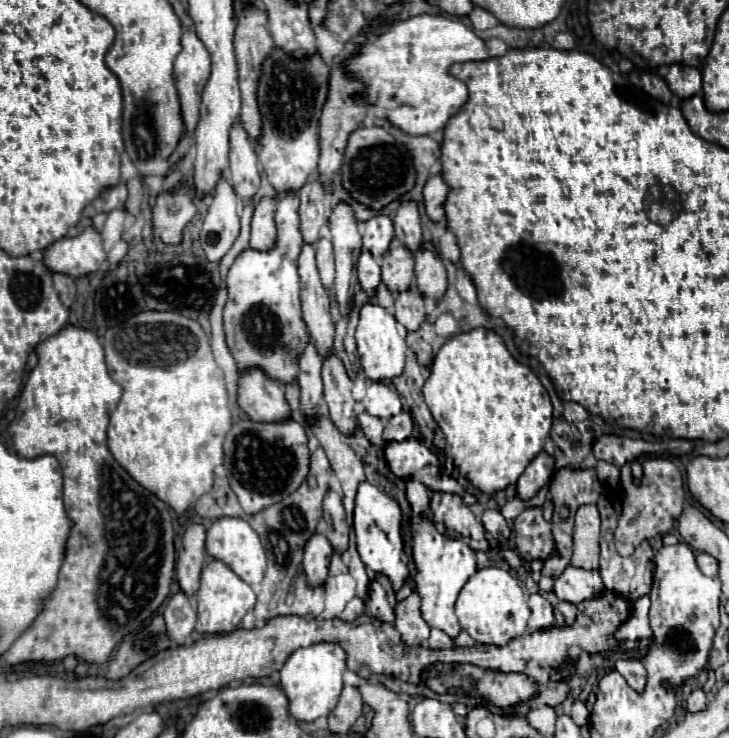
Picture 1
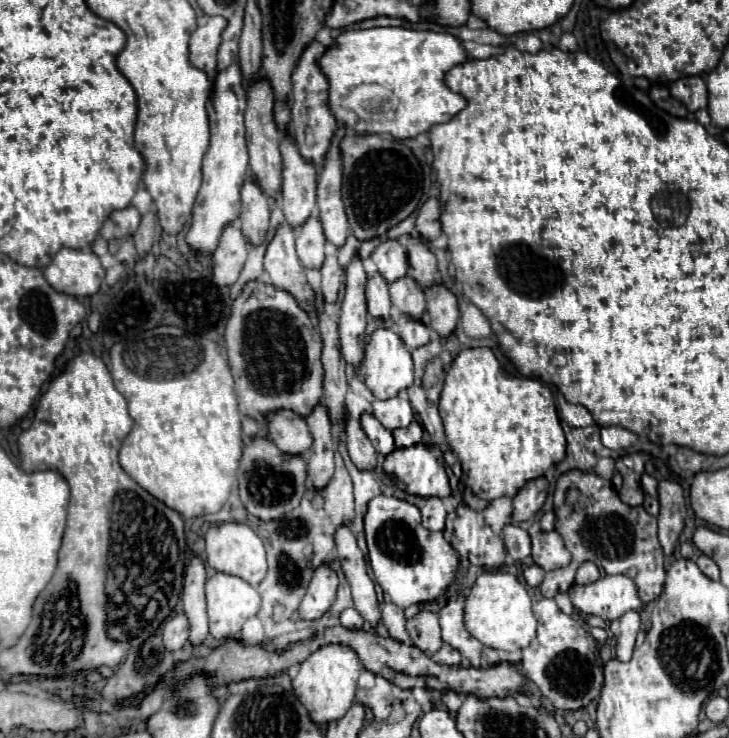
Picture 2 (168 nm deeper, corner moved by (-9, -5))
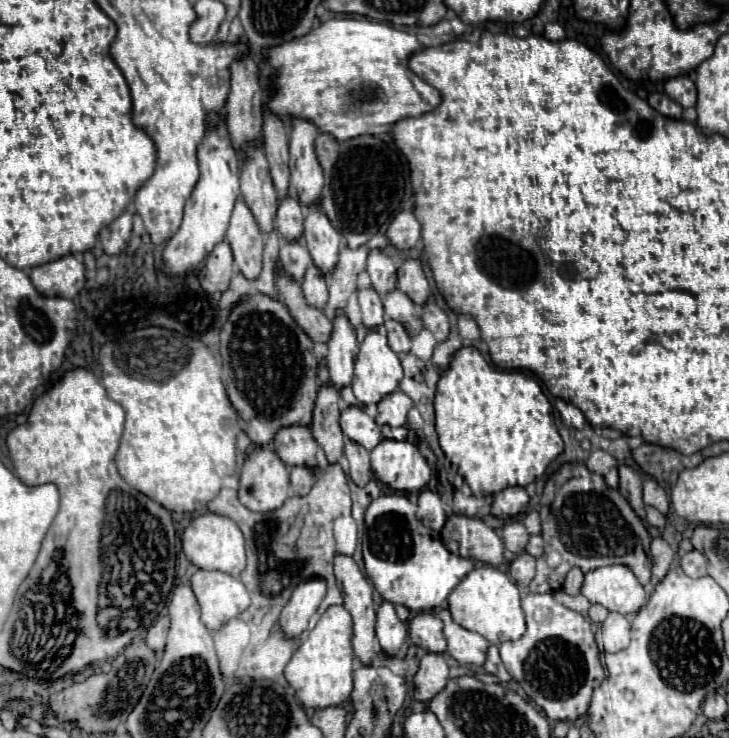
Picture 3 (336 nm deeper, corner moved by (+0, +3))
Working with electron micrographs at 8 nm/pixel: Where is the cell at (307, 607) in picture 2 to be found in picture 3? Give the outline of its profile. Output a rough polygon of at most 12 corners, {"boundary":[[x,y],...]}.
{"boundary":[[312,578],[294,588],[278,620],[286,638],[308,630],[326,582]]}

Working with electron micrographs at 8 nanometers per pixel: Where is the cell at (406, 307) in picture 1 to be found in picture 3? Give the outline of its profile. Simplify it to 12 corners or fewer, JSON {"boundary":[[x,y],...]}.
{"boundary":[[394,320],[384,324],[388,346],[396,354],[410,352],[412,338]]}

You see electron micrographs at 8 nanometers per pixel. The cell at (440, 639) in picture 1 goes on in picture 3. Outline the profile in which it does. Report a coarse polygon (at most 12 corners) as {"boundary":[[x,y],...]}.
{"boundary":[[426,652],[414,676],[414,698],[432,700],[448,682],[442,654]]}

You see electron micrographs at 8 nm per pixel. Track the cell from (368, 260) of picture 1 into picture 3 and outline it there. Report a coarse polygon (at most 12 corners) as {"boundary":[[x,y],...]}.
{"boundary":[[370,290],[358,292],[364,326],[374,330],[384,324],[380,296]]}

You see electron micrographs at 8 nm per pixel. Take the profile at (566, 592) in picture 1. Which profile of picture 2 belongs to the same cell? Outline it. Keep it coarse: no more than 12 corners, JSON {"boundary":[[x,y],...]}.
{"boundary":[[621,574],[573,584],[579,612],[607,622],[643,608],[633,580]]}

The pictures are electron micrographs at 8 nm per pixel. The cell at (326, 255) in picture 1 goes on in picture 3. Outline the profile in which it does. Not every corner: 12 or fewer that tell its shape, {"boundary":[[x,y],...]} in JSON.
{"boundary":[[310,266],[302,280],[306,304],[322,310],[328,300],[326,278]]}

